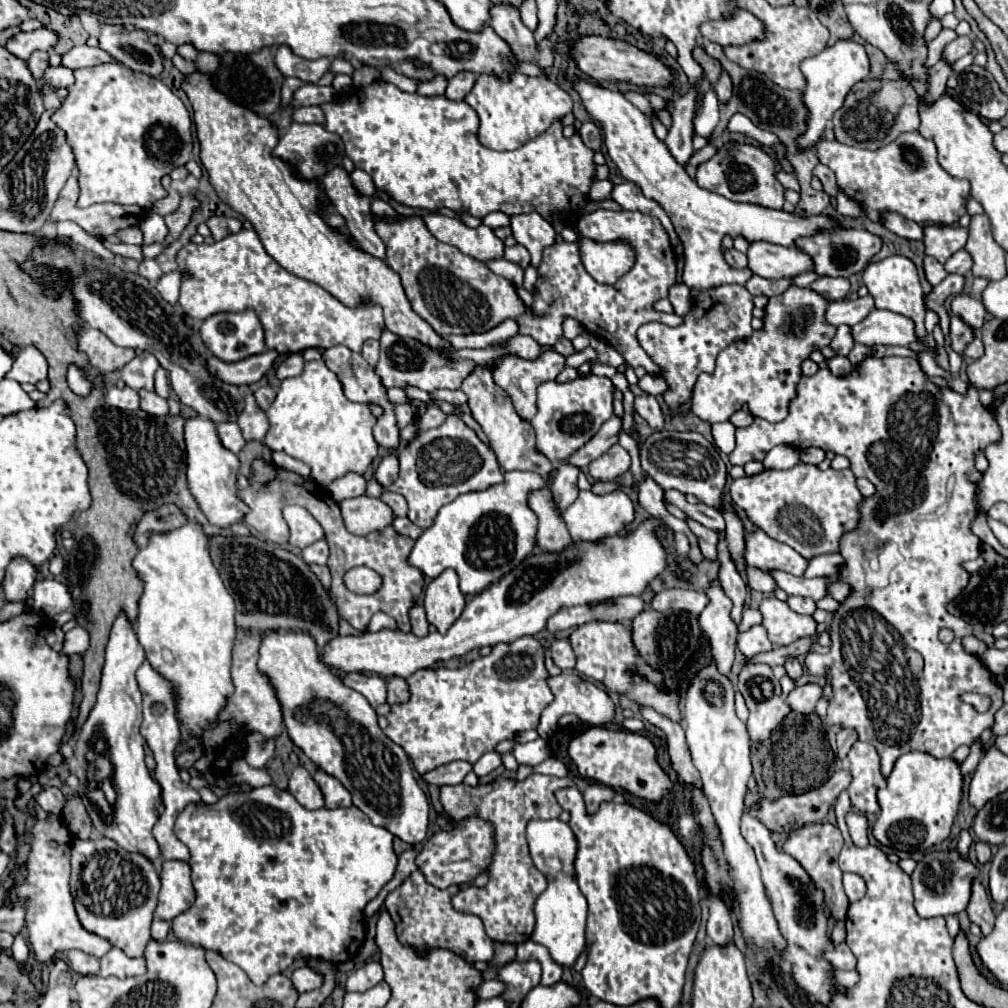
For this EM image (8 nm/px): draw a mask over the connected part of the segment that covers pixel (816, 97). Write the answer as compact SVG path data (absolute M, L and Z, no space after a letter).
M838 40L834 46L828 46L824 52L820 52L818 56L812 56L812 58L806 58L802 64L800 64L804 76L806 76L806 90L804 90L804 104L808 104L808 130L804 136L800 136L798 140L798 146L800 148L806 148L806 146L812 146L820 140L824 128L826 128L826 122L832 118L832 114L844 104L844 98L846 94L850 92L850 88L864 80L870 72L870 60L868 60L868 54L864 50L862 44L856 44L854 40Z

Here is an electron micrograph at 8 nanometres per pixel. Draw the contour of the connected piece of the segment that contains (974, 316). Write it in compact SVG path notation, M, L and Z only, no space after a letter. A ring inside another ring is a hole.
M958 294L952 300L952 314L960 316L968 326L974 330L980 330L984 324L984 304L980 298L974 298L970 294Z

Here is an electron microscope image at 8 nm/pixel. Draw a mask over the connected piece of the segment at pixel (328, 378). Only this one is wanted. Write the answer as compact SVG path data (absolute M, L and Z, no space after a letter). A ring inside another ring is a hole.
M324 360L306 362L300 376L284 380L266 416L270 430L266 432L264 444L270 450L282 450L302 460L312 470L310 478L320 486L328 486L346 472L364 474L378 454L378 442L372 436L376 416L368 404L356 404L344 396L336 374Z

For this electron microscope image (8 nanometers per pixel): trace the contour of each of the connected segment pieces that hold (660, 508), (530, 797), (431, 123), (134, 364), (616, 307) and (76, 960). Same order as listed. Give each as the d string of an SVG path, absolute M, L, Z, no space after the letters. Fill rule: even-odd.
M646 476L646 480L638 486L638 500L640 500L640 504L644 506L644 510L648 510L648 512L650 512L652 516L656 516L656 518L662 518L672 530L682 530L682 532L686 532L686 534L690 536L690 544L698 544L696 538L692 536L692 532L688 530L688 526L686 526L682 520L674 518L674 516L666 510L664 500L662 500L662 488L660 488L652 478Z
M530 774L526 780L496 778L486 786L440 786L440 802L444 808L476 808L476 816L490 822L494 828L494 854L488 866L488 884L484 888L466 886L452 896L452 906L458 912L478 916L484 922L486 934L494 942L522 944L530 940L534 930L534 902L546 890L548 882L532 864L526 842L526 824L530 820L558 818L562 808L556 800L556 790L576 786L572 778L556 778Z
M378 80L366 86L360 94L342 96L320 108L326 114L324 126L342 138L346 154L352 158L354 166L368 172L377 189L410 208L450 208L456 212L468 212L476 218L484 218L494 210L508 216L538 212L550 224L554 224L554 214L558 214L564 224L572 224L574 216L580 216L580 210L590 202L588 192L596 182L594 152L584 146L578 134L566 138L562 134L562 120L554 120L544 134L512 152L496 152L480 144L478 116L464 100L452 102L444 96L424 98L418 94L406 94L394 84Z
M142 352L132 362L126 364L124 370L118 372L118 378L126 382L126 386L134 390L154 390L154 372L158 370L156 358L148 352Z
M596 210L578 220L578 236L586 236L592 240L608 242L616 238L628 240L636 248L636 264L634 268L622 276L616 284L604 286L592 280L580 262L578 242L568 244L552 244L544 248L542 262L538 268L538 282L534 294L534 306L526 310L524 316L518 318L520 334L532 336L538 344L556 344L562 338L562 320L576 318L592 336L604 338L610 346L614 346L620 356L632 368L642 366L648 374L660 374L660 368L642 352L638 344L636 330L646 322L662 322L668 326L680 326L684 320L676 314L664 314L654 310L654 302L660 298L668 298L668 290L676 284L676 260L664 230L658 218L642 214L642 212L612 212L612 210Z
M70 950L66 954L66 958L68 958L70 970L74 970L78 974L98 974L98 970L100 970L98 958L88 956L88 954L80 952L80 950Z

